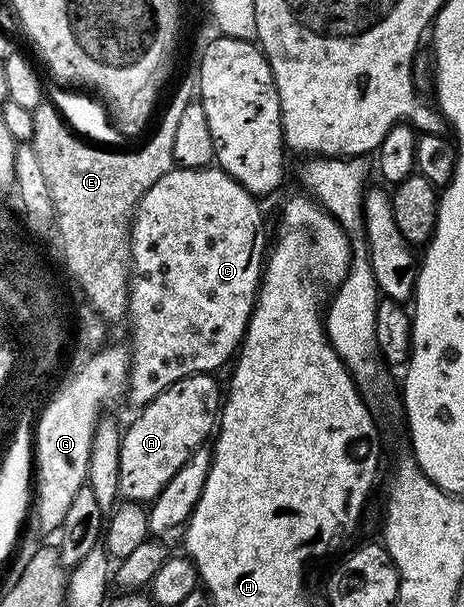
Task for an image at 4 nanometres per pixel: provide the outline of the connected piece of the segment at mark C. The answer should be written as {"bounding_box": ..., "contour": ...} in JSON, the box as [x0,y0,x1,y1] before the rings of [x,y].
{"bounding_box":[125,166,268,406],"contour":[[[211,166],[208,168],[180,168],[173,167],[168,174],[164,174],[164,178],[160,178],[160,182],[156,182],[147,192],[144,194],[144,198],[139,202],[137,208],[134,210],[134,218],[130,226],[130,259],[132,261],[133,271],[130,273],[130,287],[128,289],[128,321],[134,327],[134,333],[131,334],[130,340],[128,339],[128,351],[130,354],[130,377],[126,379],[126,391],[125,395],[130,396],[130,400],[135,406],[141,406],[152,402],[152,398],[156,398],[156,394],[160,394],[164,390],[168,390],[168,386],[172,386],[172,382],[176,382],[180,378],[185,376],[191,376],[197,372],[204,372],[207,374],[217,373],[217,368],[225,362],[229,361],[231,357],[237,353],[242,339],[246,337],[246,327],[250,321],[250,311],[254,308],[254,298],[258,294],[258,285],[262,278],[264,271],[264,253],[268,248],[268,236],[266,240],[266,224],[262,221],[262,208],[259,201],[248,190],[244,190],[244,186],[240,186],[240,182],[236,182],[229,174],[223,172],[221,168],[217,166]]]}

